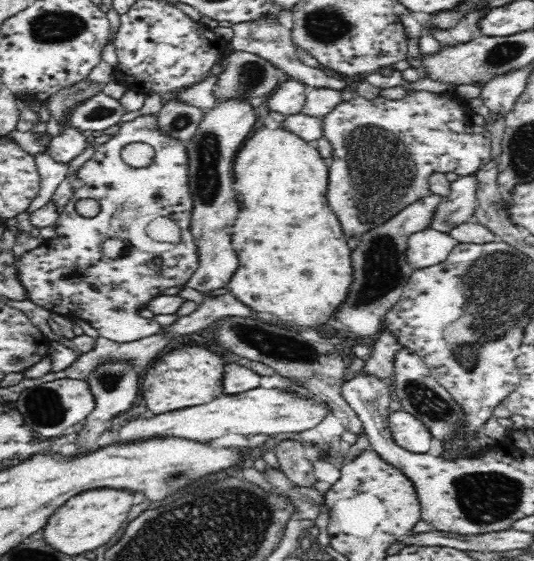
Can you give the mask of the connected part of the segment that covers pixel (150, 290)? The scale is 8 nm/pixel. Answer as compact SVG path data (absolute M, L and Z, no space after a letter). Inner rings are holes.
M159 114L140 115L132 121L123 123L107 143L99 145L93 155L74 171L74 177L85 185L79 189L72 189L72 199L63 209L63 213L54 226L59 237L44 240L41 245L25 252L20 264L16 264L16 275L20 274L20 283L26 290L27 298L37 302L50 312L87 320L97 329L100 337L116 343L129 344L141 340L143 337L157 336L161 333L162 327L159 324L152 319L143 319L136 314L136 311L143 308L151 298L158 296L164 289L184 287L198 268L196 246L189 229L193 206L188 184L189 154L187 145L186 141L172 137L165 130L159 128ZM136 142L153 146L155 157L147 167L131 167L122 160L123 147ZM85 198L93 198L101 204L101 213L97 217L85 219L75 215L74 201ZM158 217L169 217L179 226L180 238L177 243L155 241L147 235L147 225ZM111 237L127 241L136 250L125 255L123 259L105 257L100 252L101 243L104 239L111 239Z

